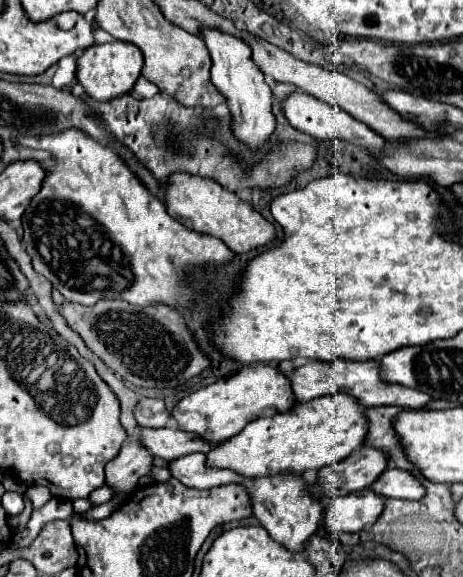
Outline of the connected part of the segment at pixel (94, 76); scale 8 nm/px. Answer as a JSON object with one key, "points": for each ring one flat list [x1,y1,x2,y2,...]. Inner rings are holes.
{"points":[[114,41,114,43,92,45,90,49,84,49,76,63,78,63,76,77,78,77,78,83,86,89,86,93,98,101,108,101,128,93,134,87,144,65,144,57,136,45]]}

